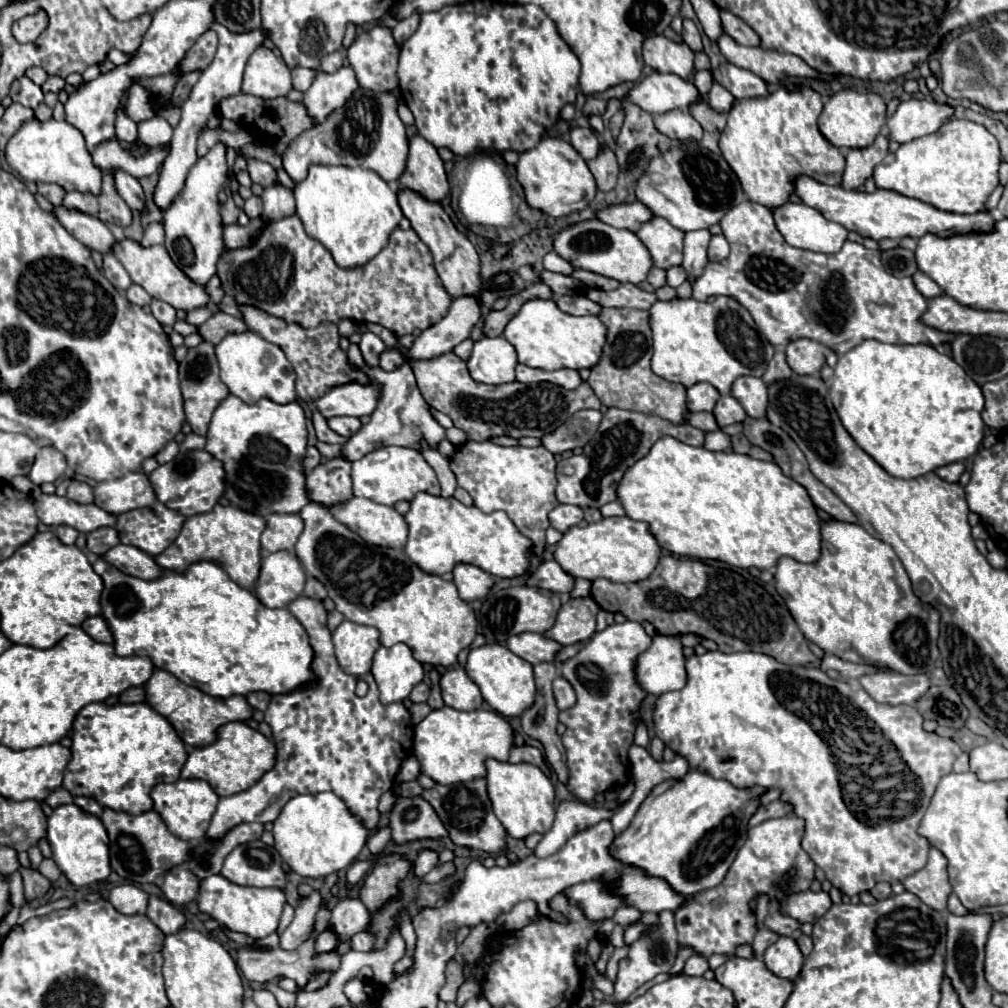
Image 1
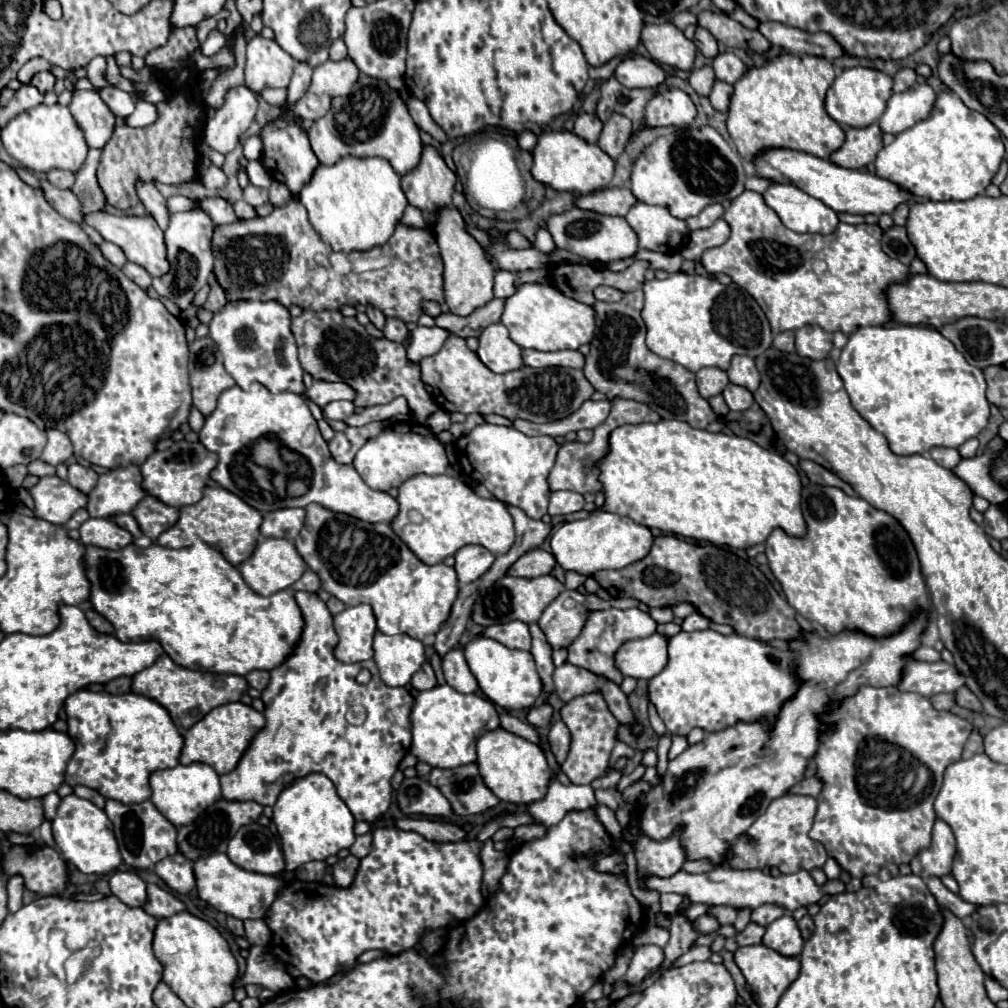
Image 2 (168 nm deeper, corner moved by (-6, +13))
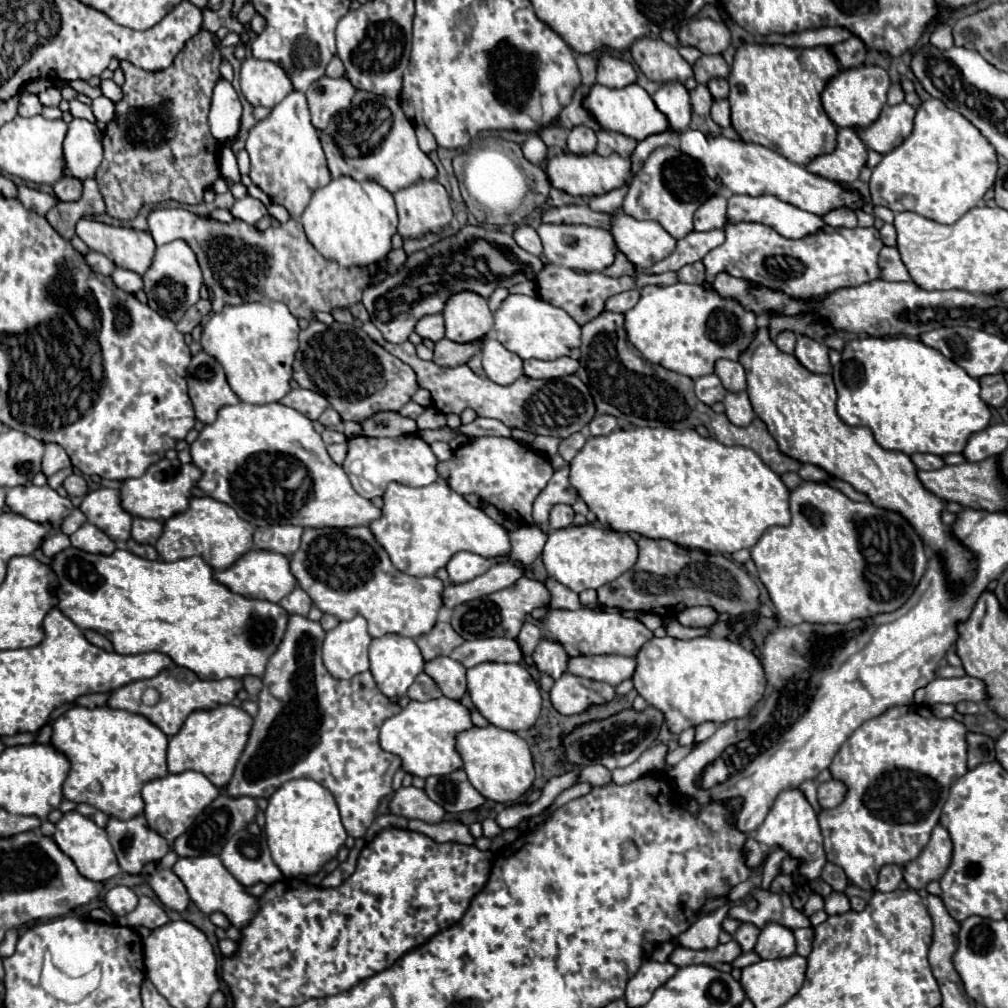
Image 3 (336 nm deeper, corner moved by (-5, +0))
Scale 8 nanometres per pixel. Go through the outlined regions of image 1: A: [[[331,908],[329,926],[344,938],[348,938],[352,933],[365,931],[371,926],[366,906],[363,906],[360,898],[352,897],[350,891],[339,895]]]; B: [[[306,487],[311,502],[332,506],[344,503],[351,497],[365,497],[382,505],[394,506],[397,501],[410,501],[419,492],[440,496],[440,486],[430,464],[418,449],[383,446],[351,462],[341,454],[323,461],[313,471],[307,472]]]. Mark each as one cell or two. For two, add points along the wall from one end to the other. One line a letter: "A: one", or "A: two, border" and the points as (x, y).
A: one
B: two, border (352, 462), (350, 477), (352, 493), (354, 495)

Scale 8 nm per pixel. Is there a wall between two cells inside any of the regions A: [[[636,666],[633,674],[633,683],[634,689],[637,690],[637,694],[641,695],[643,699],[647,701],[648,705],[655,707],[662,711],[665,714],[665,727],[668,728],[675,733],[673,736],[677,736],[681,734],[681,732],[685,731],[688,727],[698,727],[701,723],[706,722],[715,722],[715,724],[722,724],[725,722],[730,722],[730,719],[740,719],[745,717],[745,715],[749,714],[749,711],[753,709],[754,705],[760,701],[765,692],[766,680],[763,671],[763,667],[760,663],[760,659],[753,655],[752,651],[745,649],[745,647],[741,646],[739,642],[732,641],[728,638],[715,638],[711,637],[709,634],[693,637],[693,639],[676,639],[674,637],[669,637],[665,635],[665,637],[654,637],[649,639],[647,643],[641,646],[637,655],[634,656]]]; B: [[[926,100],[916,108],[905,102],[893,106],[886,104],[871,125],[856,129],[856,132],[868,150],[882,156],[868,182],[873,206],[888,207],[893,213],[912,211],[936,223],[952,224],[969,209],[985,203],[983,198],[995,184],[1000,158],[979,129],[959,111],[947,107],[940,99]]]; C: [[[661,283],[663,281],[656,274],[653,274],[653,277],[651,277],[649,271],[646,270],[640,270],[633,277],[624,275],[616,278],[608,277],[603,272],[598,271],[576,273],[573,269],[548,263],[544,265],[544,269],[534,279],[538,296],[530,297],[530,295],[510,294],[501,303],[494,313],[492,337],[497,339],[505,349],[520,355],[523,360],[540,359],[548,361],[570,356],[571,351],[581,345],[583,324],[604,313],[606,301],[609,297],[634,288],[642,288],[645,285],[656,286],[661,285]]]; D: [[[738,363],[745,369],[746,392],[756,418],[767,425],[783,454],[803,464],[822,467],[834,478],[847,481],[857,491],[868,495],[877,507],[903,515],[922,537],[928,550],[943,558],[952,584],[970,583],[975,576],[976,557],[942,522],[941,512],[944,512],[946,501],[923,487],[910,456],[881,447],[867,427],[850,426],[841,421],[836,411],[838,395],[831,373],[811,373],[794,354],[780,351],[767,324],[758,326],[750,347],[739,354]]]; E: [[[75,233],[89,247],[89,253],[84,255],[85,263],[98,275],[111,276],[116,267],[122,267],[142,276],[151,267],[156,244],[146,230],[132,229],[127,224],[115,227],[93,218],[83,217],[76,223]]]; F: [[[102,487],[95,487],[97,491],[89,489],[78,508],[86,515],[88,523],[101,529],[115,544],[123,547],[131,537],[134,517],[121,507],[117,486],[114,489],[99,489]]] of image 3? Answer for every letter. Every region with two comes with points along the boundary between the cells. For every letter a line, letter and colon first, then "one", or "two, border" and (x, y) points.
A: one
B: two, border (915, 108), (912, 118), (912, 130), (904, 139), (882, 156)
C: two, border (537, 297), (562, 308), (581, 326)
D: one
E: two, border (89, 250), (101, 252), (116, 266)
F: one

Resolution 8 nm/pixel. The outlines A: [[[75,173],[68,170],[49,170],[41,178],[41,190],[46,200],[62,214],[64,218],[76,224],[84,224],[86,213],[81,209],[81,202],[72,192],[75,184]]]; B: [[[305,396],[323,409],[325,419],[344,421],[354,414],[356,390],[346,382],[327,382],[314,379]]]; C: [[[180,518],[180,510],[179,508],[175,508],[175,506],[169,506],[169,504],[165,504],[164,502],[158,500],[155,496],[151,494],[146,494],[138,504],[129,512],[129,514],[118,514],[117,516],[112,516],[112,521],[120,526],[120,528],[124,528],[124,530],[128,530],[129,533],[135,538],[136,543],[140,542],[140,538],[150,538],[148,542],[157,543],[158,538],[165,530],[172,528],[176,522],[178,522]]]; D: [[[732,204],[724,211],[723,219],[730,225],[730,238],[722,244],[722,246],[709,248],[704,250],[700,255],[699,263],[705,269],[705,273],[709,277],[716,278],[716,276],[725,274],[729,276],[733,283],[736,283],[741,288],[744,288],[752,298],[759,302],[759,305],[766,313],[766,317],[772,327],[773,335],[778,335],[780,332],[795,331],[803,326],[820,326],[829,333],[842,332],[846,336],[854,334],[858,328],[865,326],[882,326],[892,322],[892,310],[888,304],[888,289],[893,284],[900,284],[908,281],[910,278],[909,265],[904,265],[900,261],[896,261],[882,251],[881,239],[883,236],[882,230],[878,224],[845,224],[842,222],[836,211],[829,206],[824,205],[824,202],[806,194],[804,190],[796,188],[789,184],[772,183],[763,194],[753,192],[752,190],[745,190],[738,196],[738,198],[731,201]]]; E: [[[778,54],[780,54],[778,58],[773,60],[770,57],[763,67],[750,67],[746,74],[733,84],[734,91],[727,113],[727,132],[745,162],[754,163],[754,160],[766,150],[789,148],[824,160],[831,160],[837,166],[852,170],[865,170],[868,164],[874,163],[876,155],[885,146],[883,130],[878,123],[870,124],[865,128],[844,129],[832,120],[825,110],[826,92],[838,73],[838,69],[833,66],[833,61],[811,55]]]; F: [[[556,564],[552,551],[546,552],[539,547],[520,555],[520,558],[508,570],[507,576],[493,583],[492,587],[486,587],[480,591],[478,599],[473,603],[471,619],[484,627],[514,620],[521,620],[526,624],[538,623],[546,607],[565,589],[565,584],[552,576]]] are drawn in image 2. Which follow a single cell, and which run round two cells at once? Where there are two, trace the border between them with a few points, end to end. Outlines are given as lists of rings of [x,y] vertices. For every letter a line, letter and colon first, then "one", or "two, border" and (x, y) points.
A: two, border (44, 177), (56, 187), (70, 189)
B: two, border (352, 401), (346, 399), (333, 400), (323, 409)
C: two, border (129, 512), (137, 525), (144, 537)
D: two, border (763, 194), (765, 203), (793, 231), (827, 234), (836, 228), (840, 220)
E: two, border (845, 129), (844, 141), (829, 157), (830, 159)
F: two, border (551, 574), (548, 573), (536, 577), (507, 575)

